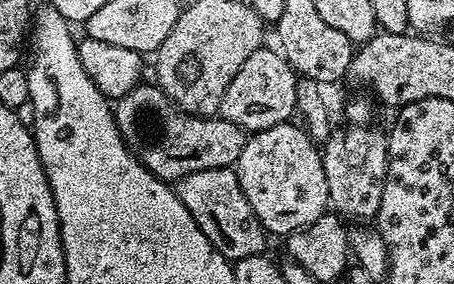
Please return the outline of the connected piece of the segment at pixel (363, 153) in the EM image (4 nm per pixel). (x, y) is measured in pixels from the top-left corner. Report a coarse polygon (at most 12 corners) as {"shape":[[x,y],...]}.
{"shape":[[377,130],[321,150],[332,213],[369,224],[383,204],[389,144]]}

